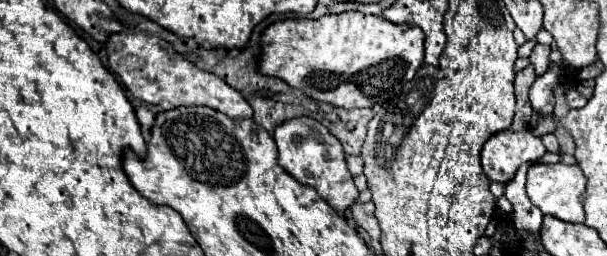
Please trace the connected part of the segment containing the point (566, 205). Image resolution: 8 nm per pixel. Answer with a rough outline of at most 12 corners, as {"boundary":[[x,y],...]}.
{"boundary":[[533,164],[531,202],[581,224],[585,176],[579,166]]}

